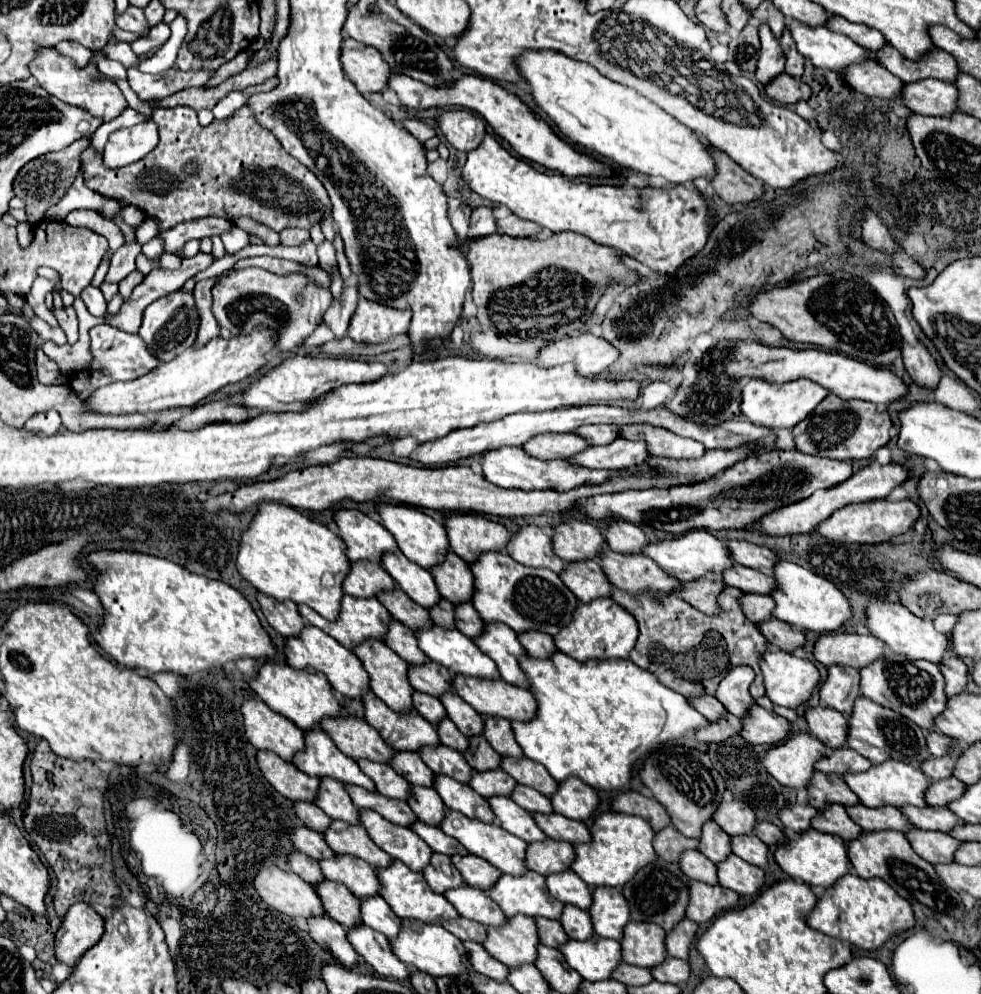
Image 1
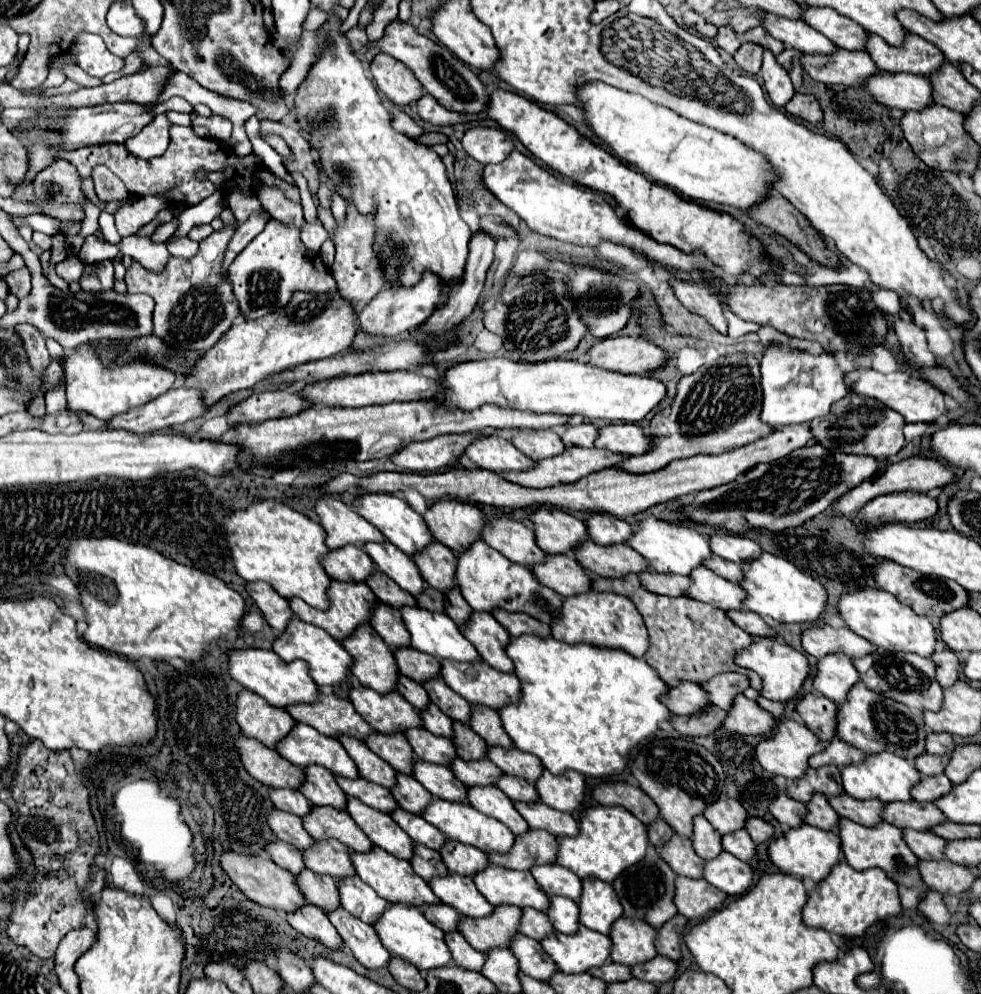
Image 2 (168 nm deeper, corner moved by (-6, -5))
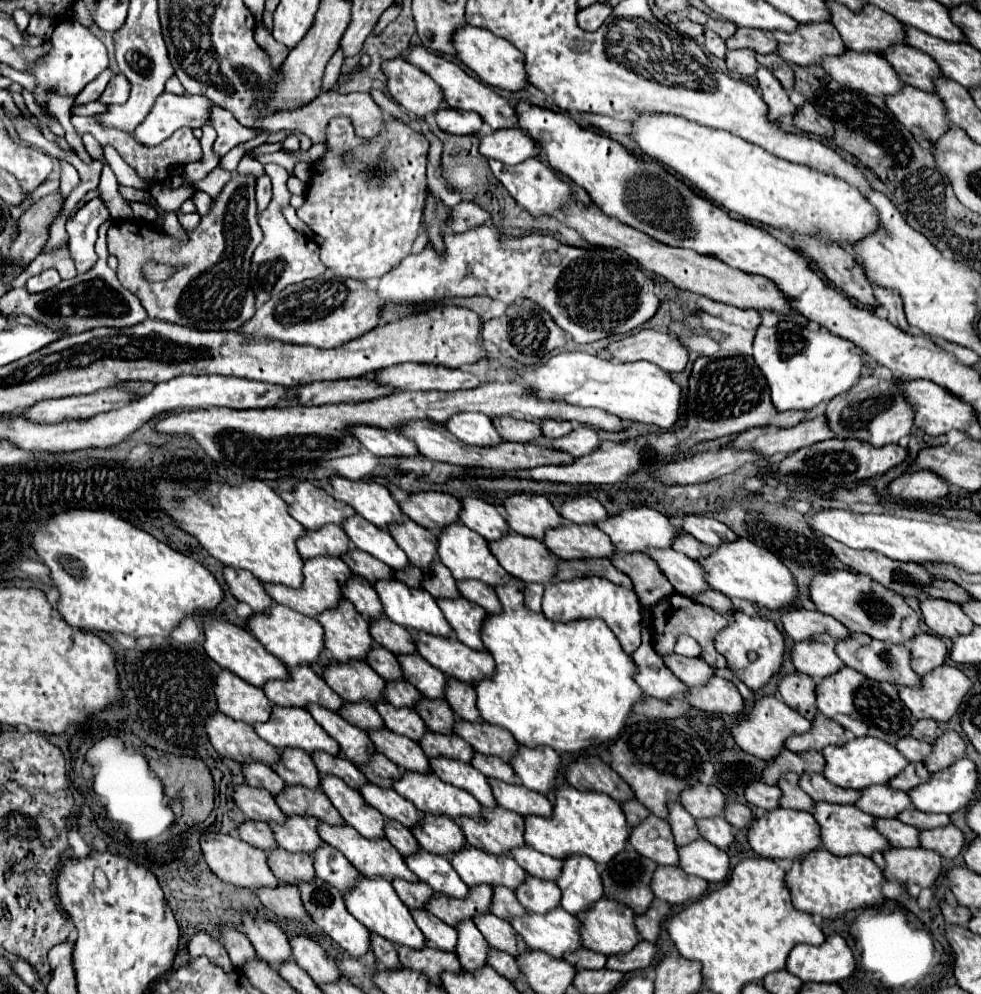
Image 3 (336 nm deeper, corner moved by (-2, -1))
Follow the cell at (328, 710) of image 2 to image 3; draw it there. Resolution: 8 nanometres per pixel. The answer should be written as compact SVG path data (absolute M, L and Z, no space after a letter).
M306 665L288 669L288 681L268 681L262 691L276 705L306 707L308 703L318 703L330 711L342 707L342 699Z

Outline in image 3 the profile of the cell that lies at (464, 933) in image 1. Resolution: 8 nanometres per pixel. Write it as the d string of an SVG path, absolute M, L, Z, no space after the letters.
M396 877L396 881L392 881L394 891L398 893L398 897L402 899L402 903L410 909L424 909L424 903L432 897L432 889L428 885L424 885L422 881L418 883L410 883L410 881L400 881Z

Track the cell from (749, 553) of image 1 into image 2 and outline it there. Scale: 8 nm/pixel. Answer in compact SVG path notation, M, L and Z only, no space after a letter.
M732 533L712 535L710 545L712 545L714 555L732 563L740 563L740 565L756 561L756 557L760 557L762 553L758 543L754 543L752 539L744 535L732 535Z

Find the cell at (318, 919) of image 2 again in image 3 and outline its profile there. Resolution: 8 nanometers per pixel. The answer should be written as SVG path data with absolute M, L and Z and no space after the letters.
M278 883L278 887L256 889L256 895L266 909L274 911L280 917L286 917L286 919L308 917L306 909L300 903L300 893L298 893L296 885Z

